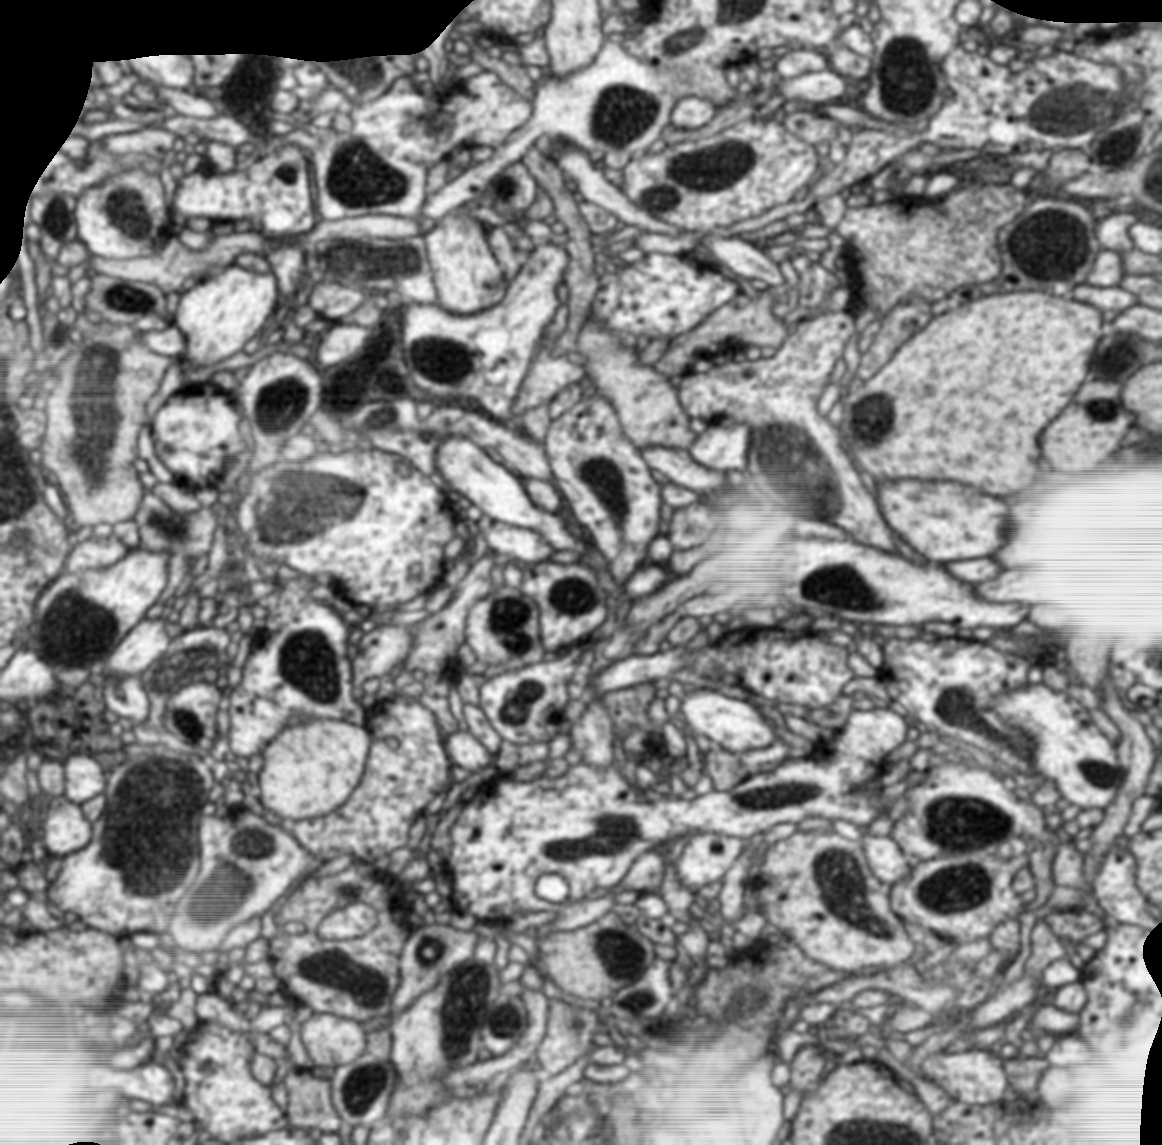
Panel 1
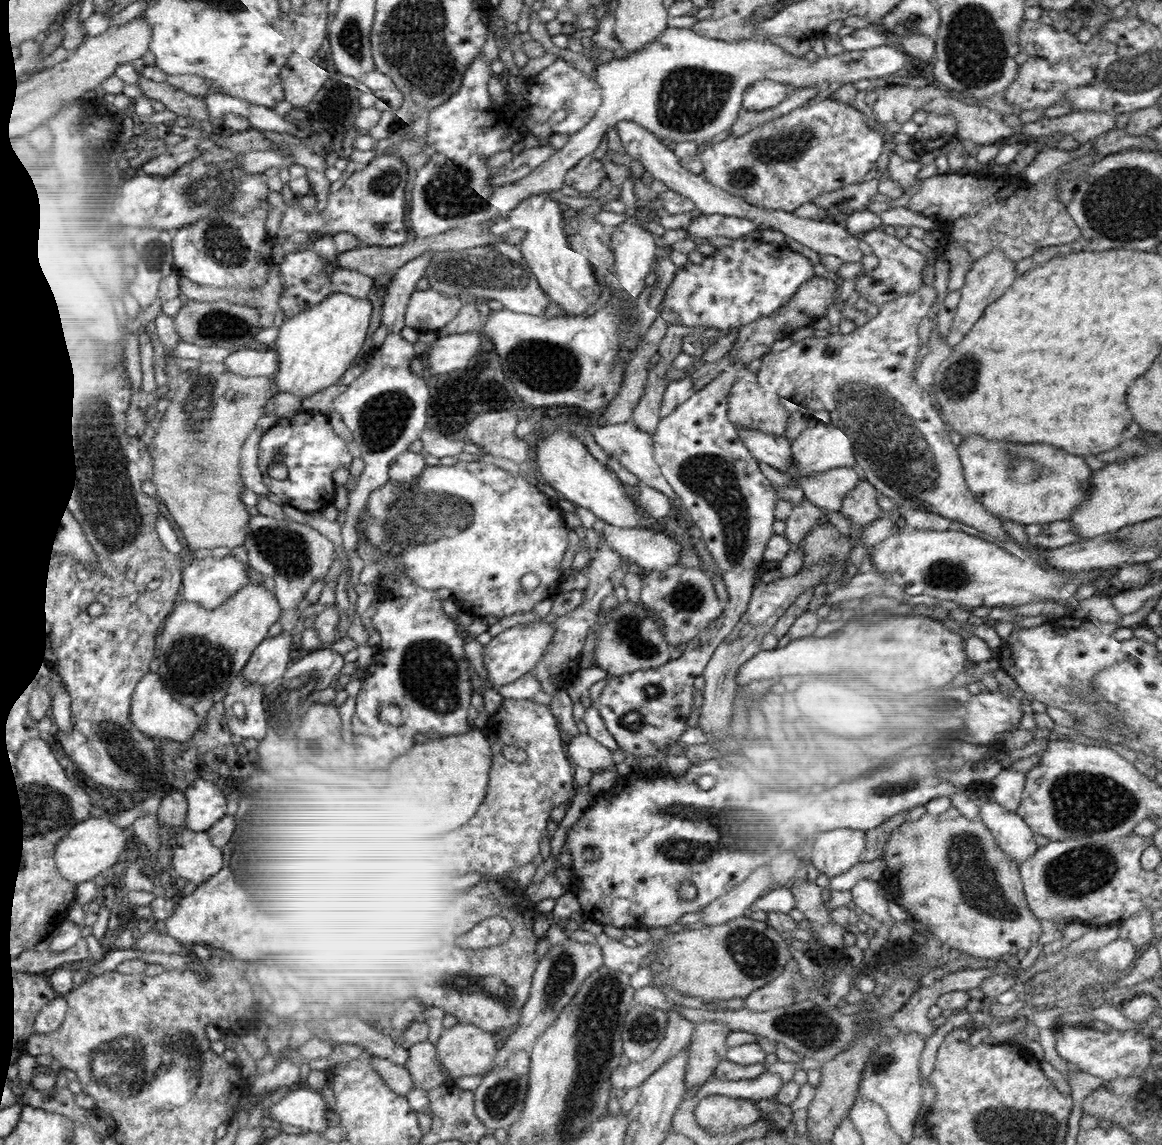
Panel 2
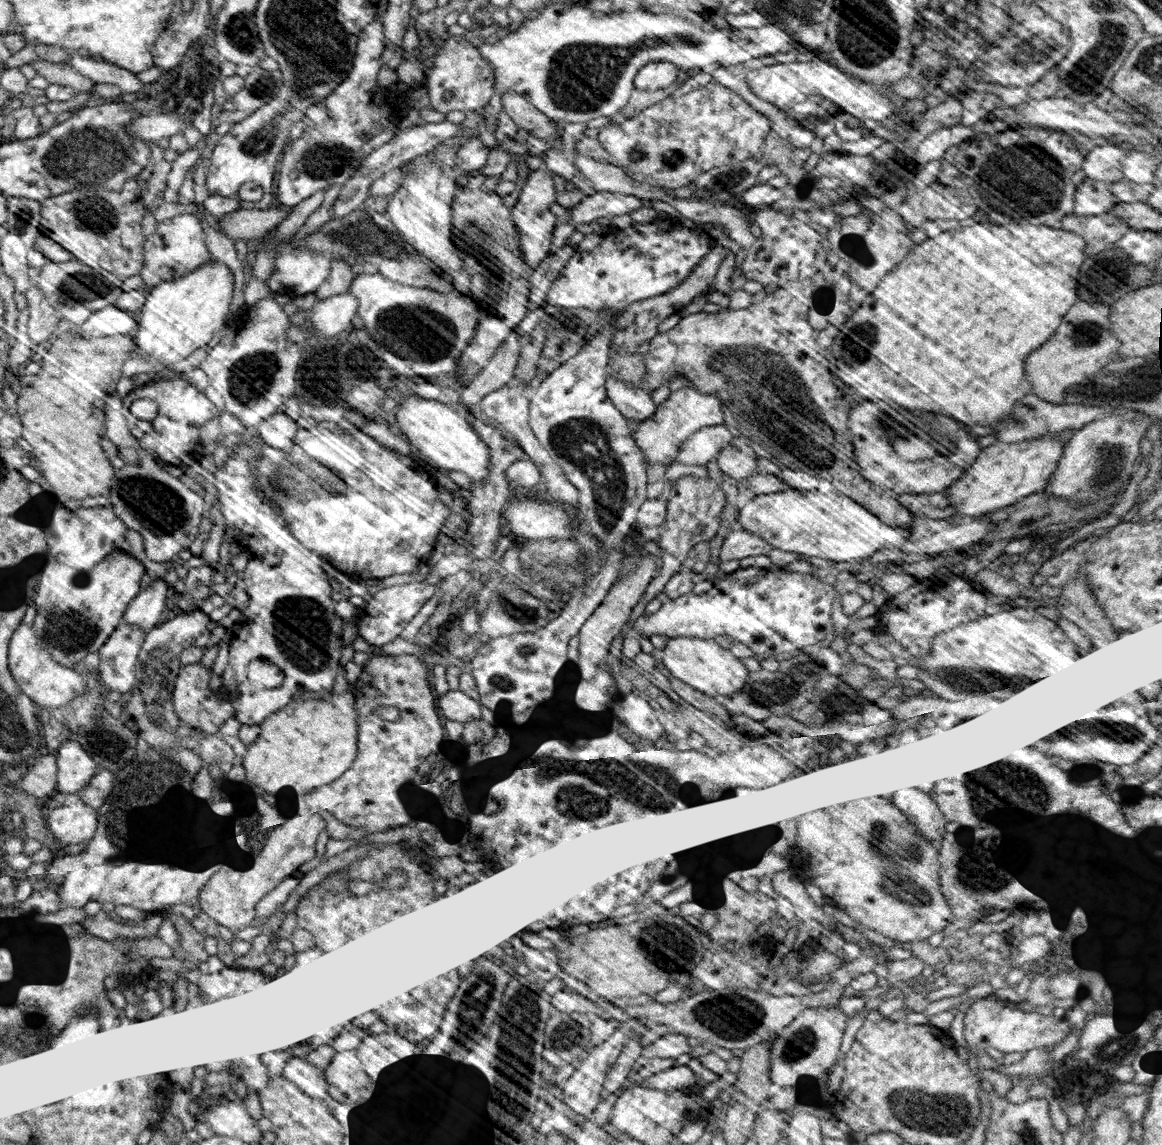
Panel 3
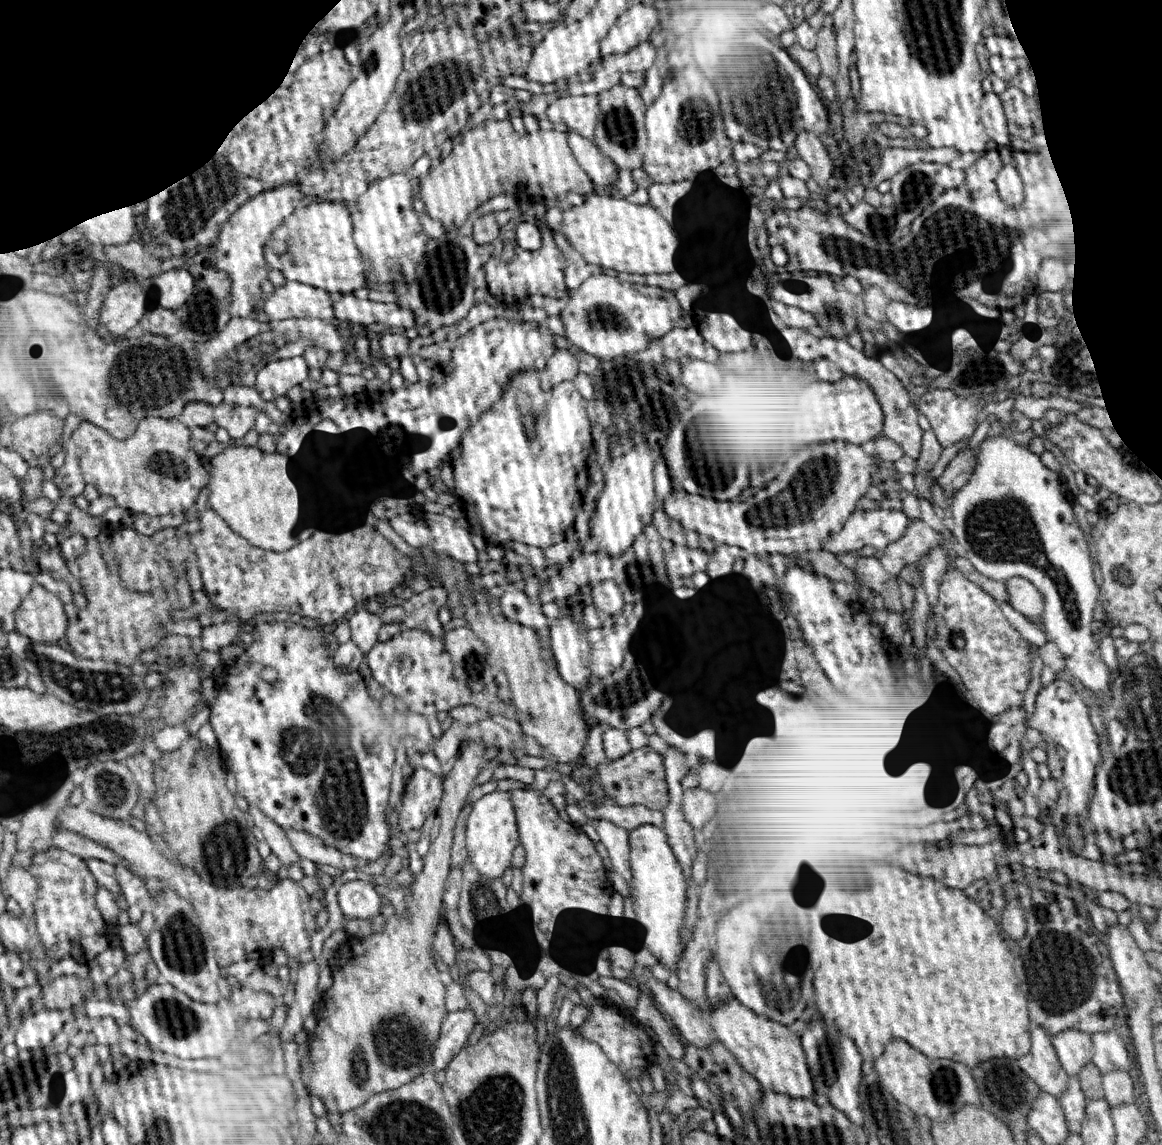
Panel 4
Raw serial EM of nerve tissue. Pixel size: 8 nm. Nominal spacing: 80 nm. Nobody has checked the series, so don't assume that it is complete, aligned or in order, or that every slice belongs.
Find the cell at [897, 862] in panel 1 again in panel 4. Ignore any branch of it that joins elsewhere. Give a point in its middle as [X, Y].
[457, 1026]

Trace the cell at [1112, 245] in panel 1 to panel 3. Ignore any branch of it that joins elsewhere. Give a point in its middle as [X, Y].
[1103, 164]

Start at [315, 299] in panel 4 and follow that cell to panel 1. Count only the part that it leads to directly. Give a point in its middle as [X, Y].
[127, 697]

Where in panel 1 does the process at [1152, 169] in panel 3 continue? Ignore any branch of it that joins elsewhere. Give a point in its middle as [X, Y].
[1148, 239]

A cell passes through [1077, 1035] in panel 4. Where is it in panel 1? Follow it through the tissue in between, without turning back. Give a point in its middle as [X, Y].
[1107, 272]

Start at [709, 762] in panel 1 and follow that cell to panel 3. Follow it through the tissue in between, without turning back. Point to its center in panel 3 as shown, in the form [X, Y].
[701, 701]

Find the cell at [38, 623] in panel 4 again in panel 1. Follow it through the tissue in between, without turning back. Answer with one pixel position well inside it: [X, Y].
[332, 1040]

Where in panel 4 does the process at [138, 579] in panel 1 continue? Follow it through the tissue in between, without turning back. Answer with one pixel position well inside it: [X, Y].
[314, 246]

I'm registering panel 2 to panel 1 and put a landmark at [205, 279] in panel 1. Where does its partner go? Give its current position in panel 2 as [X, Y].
[305, 300]

